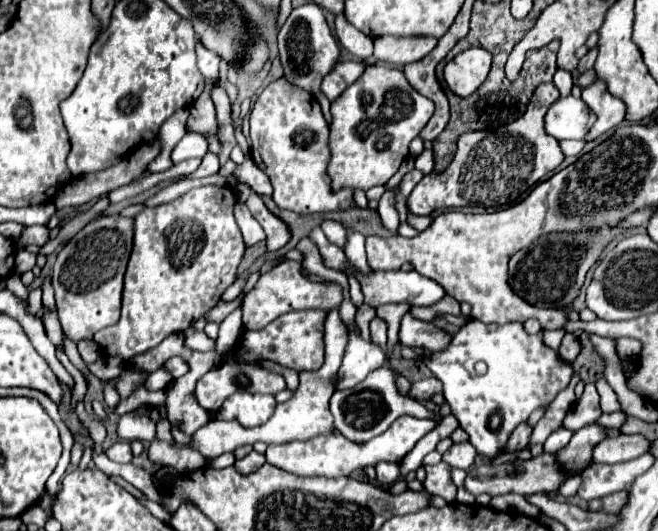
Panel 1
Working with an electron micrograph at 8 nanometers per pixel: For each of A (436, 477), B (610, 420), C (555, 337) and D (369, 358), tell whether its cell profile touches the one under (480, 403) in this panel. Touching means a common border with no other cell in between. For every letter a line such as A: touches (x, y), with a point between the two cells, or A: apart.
A: apart
B: apart
C: touches (546, 344)
D: apart

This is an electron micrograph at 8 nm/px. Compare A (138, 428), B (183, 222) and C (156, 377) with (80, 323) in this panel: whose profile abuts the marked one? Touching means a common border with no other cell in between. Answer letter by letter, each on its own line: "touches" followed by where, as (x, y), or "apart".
A: apart
B: touches (122, 282)
C: apart

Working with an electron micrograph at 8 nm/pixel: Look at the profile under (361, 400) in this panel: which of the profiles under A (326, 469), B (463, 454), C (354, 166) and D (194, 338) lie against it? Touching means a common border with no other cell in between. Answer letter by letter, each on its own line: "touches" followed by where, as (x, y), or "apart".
A: touches (386, 429)
B: apart
C: apart
D: apart

